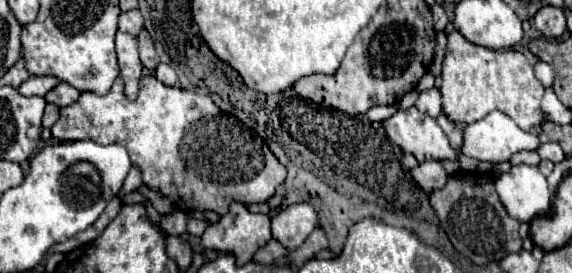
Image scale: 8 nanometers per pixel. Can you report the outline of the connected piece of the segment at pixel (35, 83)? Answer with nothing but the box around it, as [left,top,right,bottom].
[17,77,59,95]

